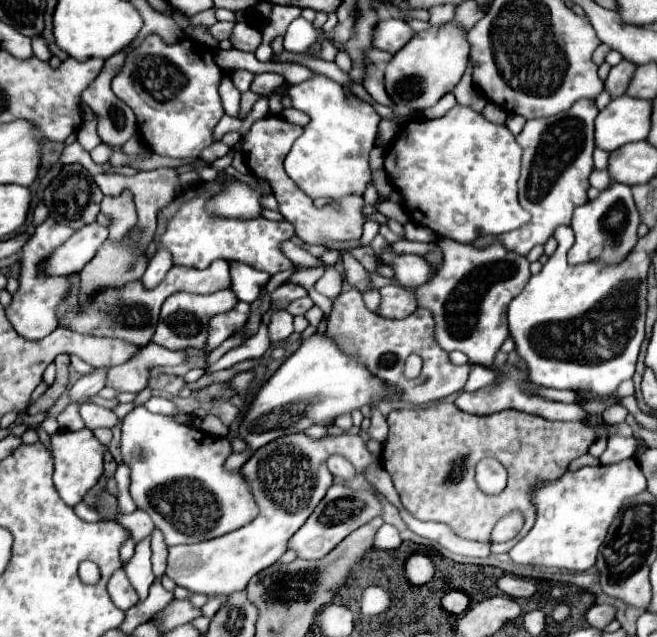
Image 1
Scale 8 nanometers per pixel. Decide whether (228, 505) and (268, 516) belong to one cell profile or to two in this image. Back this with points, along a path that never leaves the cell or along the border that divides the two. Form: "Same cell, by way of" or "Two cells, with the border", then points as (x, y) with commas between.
Two cells, with the border (169, 547), (214, 540), (214, 538), (222, 537), (243, 528), (258, 515), (258, 505), (253, 499), (251, 488), (248, 486), (246, 479), (238, 472)

